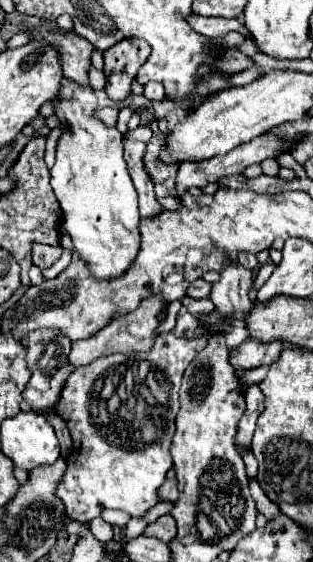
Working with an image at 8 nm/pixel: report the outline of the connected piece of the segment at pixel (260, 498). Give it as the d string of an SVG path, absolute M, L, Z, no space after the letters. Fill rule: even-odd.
M251 480L249 488L251 488L251 494L253 494L255 502L257 502L257 510L259 510L267 520L271 520L273 516L277 516L277 514L281 512L281 510L263 494L263 490L261 490L261 486L259 486L257 480Z

